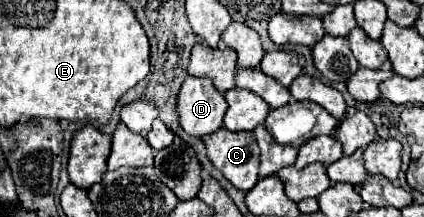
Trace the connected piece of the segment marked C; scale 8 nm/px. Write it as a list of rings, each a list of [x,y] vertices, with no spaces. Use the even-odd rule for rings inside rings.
[[[218,129],[202,137],[208,159],[216,169],[238,189],[250,191],[258,181],[258,163],[260,151],[254,141],[252,131],[232,133],[228,129]]]

